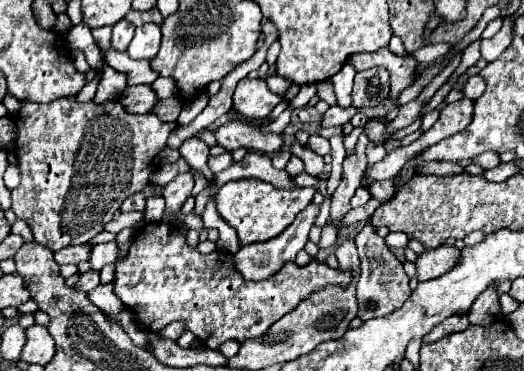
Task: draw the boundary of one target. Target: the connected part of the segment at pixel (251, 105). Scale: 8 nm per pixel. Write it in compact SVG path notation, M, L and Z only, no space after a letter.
M241 79L233 93L233 107L245 117L267 117L275 105L281 101L281 95L271 93L265 79Z

